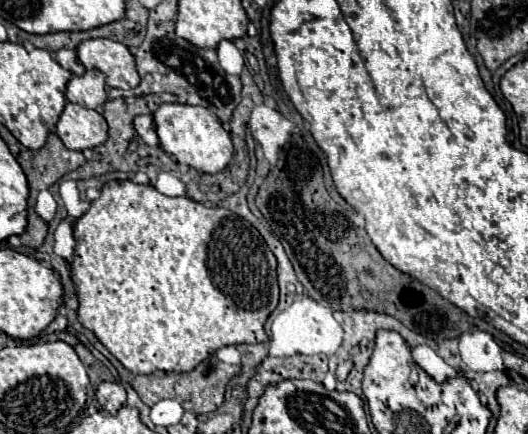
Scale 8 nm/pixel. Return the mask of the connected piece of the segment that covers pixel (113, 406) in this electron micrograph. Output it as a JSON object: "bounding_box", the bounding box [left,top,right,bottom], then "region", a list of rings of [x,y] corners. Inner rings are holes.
{"bounding_box":[95,383,127,415],"region":[[[101,383],[97,387],[95,395],[97,395],[99,405],[103,409],[107,409],[111,415],[115,415],[119,411],[119,407],[123,407],[127,401],[127,393],[121,383]]]}

